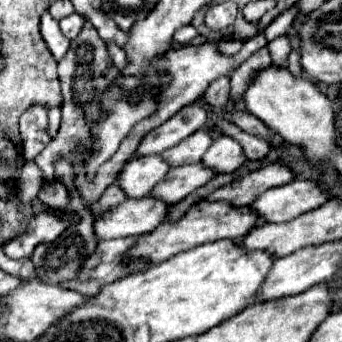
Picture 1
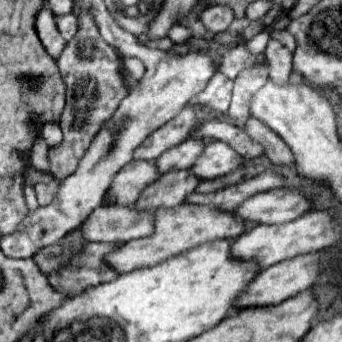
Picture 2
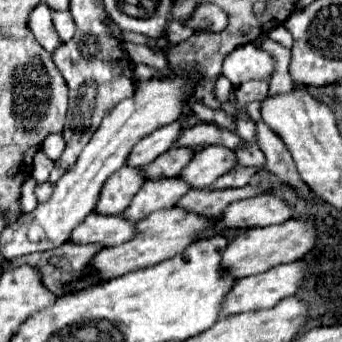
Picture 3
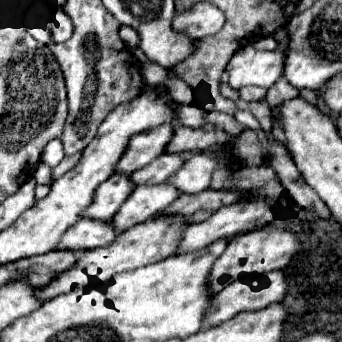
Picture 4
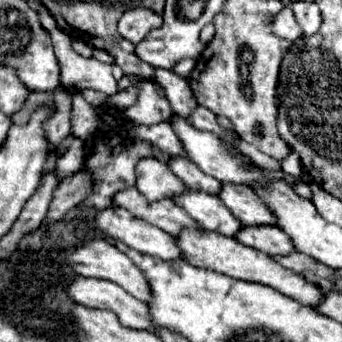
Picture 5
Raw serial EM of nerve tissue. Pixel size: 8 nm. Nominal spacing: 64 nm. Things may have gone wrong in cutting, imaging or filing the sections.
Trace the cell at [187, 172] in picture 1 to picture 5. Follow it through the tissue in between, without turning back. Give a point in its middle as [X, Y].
[207, 209]

